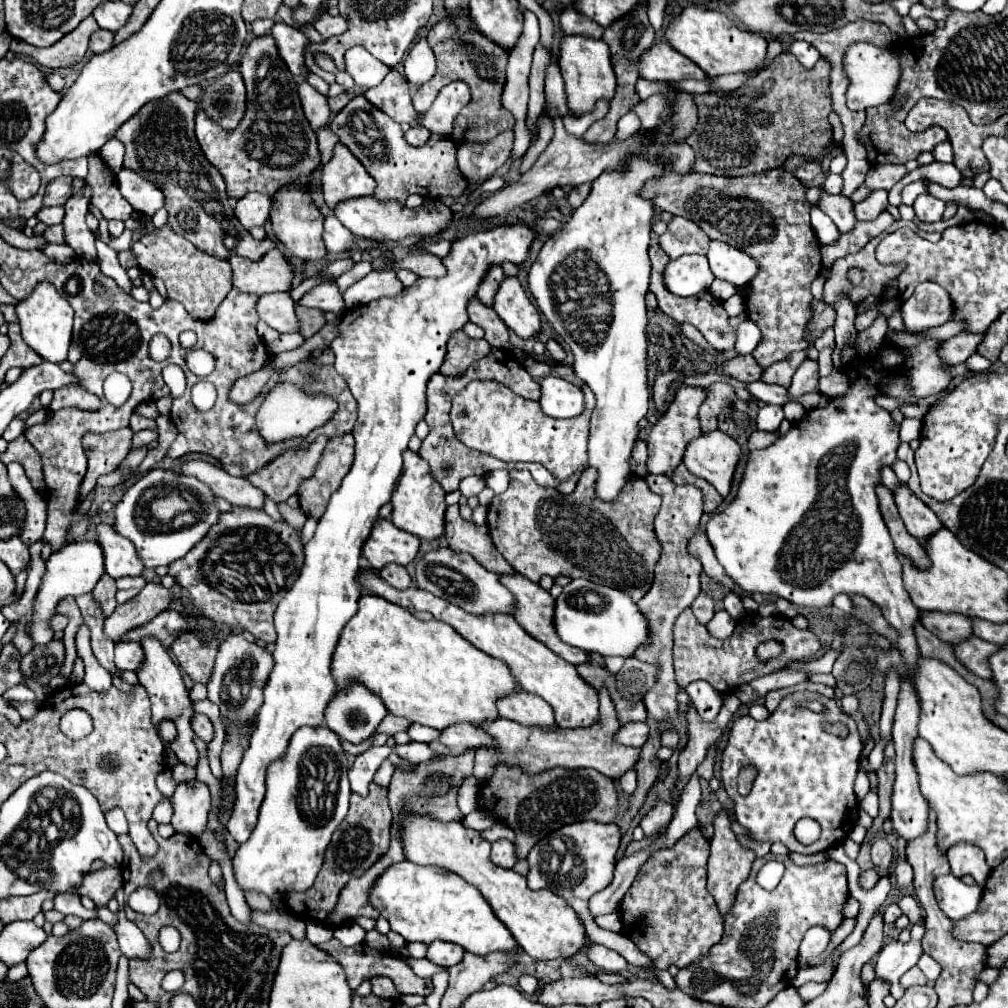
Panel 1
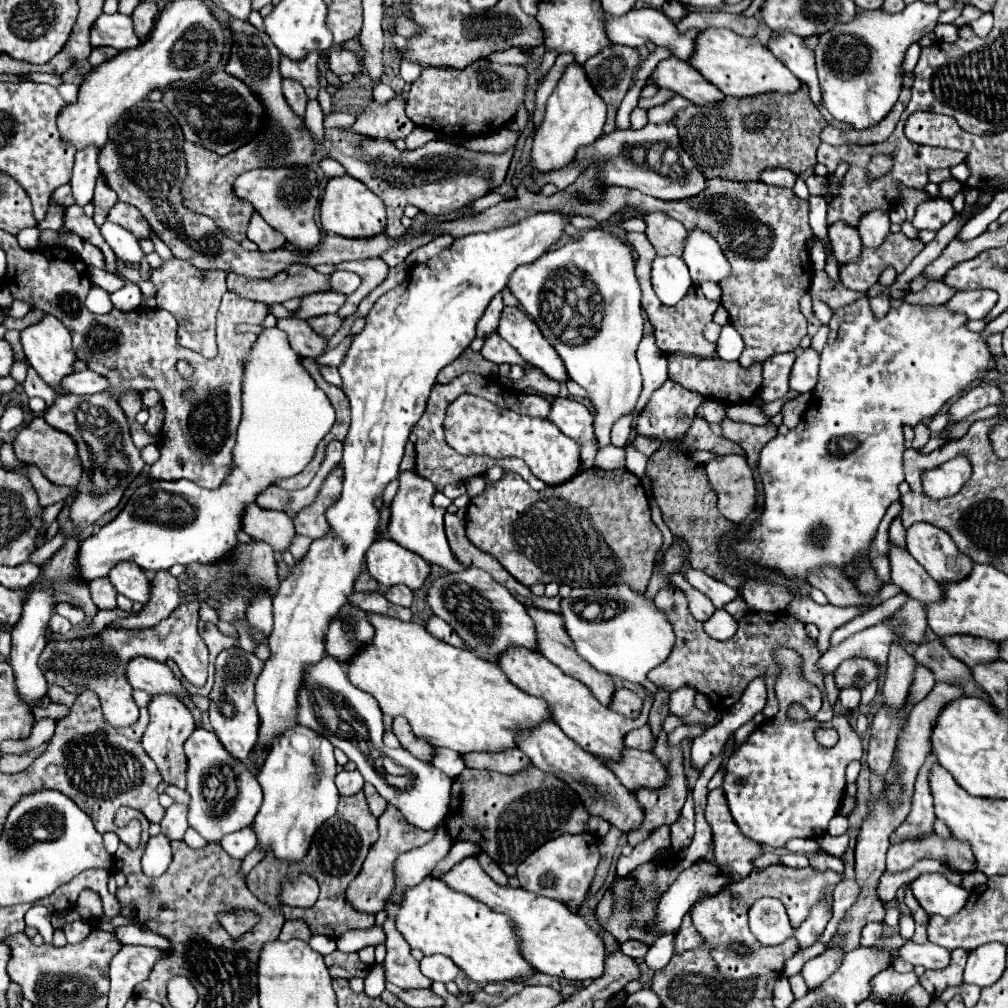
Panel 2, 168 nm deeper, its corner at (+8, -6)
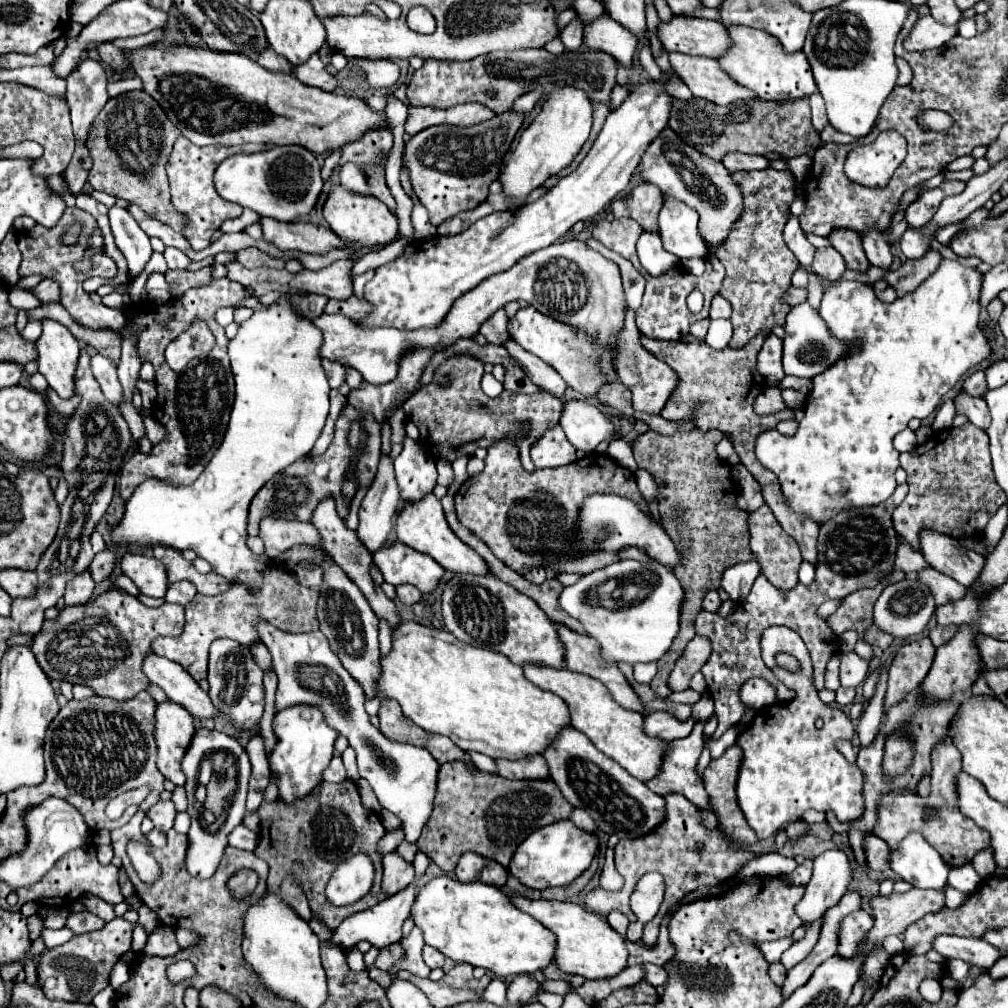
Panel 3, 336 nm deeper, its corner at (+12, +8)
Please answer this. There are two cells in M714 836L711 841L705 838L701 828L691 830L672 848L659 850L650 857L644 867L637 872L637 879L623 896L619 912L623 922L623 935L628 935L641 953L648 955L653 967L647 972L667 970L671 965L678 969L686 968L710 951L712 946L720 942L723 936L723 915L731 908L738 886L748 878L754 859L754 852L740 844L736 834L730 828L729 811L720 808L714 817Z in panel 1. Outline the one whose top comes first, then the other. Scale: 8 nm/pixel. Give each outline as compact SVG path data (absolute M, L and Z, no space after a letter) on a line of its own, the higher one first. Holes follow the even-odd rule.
M725 807L720 808L713 820L714 836L710 841L711 850L707 863L707 890L714 898L720 914L724 915L733 905L738 886L750 875L754 859L757 857L751 849L742 846L736 838L737 835L730 828L729 811Z
M701 828L691 830L672 848L659 850L650 857L644 867L637 872L637 879L623 896L619 912L623 922L623 935L628 935L641 953L648 955L653 967L647 972L667 970L671 965L678 969L686 968L710 951L723 936L723 915L716 907L716 902L707 890L707 863L710 856L710 841L705 838Z

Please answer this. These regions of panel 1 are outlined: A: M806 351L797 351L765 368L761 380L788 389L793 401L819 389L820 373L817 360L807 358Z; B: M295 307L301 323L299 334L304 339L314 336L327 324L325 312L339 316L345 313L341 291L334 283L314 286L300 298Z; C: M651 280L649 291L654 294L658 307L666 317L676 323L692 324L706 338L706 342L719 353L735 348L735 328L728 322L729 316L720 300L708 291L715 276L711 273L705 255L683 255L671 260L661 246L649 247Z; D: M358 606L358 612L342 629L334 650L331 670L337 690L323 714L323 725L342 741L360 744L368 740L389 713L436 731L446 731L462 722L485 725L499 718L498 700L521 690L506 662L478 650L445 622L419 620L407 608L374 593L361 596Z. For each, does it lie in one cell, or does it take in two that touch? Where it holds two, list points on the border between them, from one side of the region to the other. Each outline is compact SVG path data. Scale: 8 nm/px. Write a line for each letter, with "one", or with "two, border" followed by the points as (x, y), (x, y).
A: two, border (806, 356), (797, 366), (788, 388)
B: two, border (296, 304), (317, 307), (325, 311)
C: two, border (669, 259), (662, 271), (662, 285), (666, 289), (683, 297), (703, 290), (707, 291)
D: two, border (337, 687), (353, 680), (360, 681), (382, 700), (389, 712)

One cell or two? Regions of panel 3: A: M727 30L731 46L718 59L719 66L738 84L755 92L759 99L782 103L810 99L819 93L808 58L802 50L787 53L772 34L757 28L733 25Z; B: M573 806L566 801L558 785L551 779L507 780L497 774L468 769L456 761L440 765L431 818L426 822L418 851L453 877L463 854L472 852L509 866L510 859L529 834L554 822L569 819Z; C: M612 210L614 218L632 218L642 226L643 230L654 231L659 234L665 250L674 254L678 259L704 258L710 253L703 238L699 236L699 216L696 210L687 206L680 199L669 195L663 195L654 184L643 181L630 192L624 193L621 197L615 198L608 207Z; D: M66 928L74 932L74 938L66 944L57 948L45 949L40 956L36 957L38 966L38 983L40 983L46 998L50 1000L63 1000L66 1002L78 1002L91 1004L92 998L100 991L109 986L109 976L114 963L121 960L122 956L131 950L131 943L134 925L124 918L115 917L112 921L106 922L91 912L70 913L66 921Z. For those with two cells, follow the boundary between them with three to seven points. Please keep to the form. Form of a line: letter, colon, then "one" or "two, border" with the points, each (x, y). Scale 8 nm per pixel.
A: one
B: one
C: two, border (663, 195), (656, 218), (657, 231)
D: two, border (107, 922), (97, 930), (75, 935)

